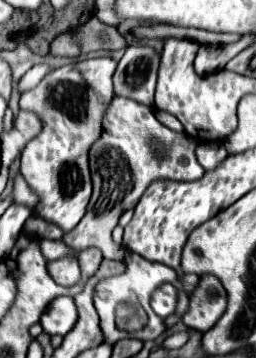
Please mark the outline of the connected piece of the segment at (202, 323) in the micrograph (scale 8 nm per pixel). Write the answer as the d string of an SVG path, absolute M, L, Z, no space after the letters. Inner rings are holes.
M204 275L200 278L198 287L190 295L190 309L184 315L184 325L196 331L208 331L226 311L226 291L222 281L214 275ZM208 289L216 289L218 297L210 297Z

